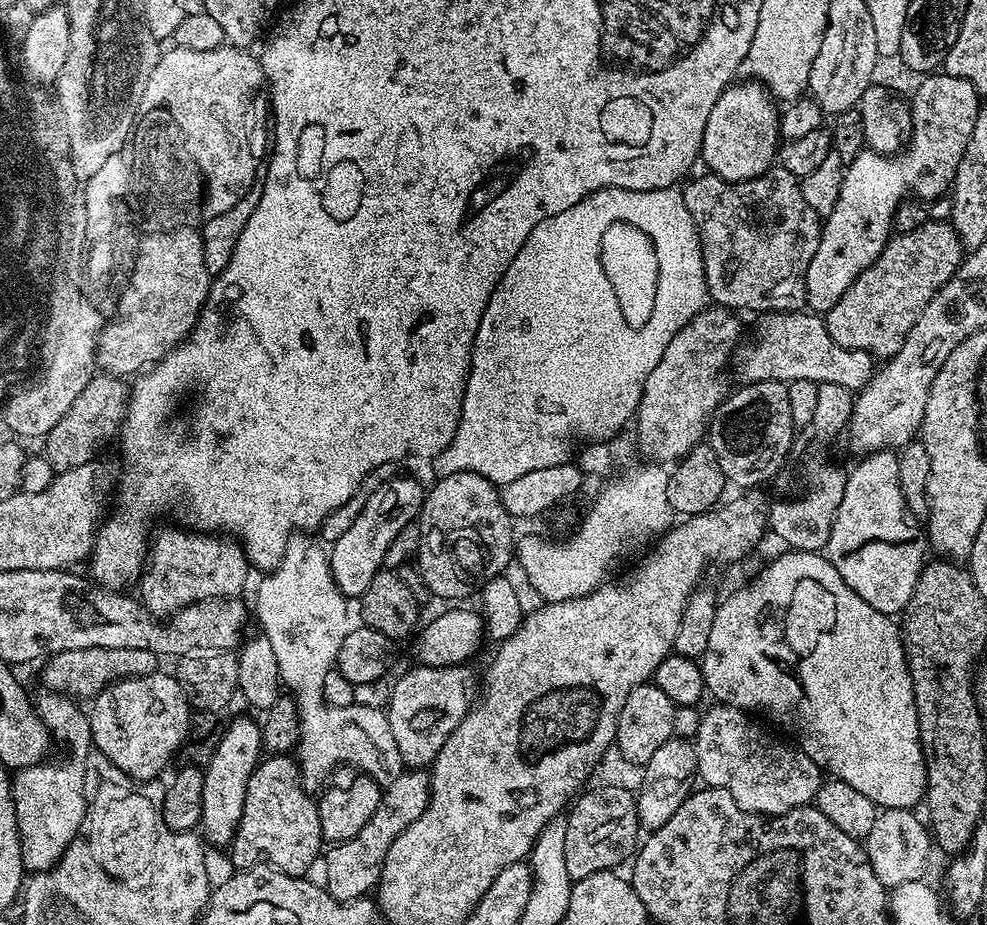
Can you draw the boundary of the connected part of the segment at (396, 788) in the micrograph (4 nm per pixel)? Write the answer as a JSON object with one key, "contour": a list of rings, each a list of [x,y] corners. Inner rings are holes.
{"contour":[[[405,770],[398,778],[394,778],[394,782],[386,785],[380,794],[378,810],[370,814],[370,822],[366,822],[366,826],[362,826],[354,838],[331,845],[323,857],[322,884],[332,897],[341,902],[358,900],[367,897],[375,889],[394,838],[398,838],[398,834],[402,834],[402,830],[406,830],[412,820],[417,820],[423,814],[431,793],[432,777],[424,770]]]}

